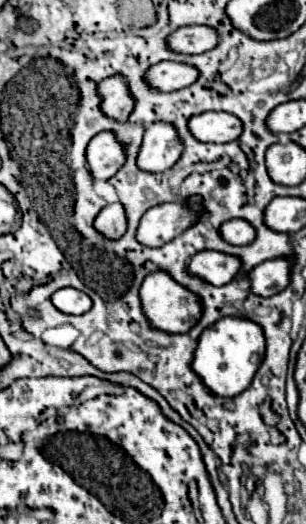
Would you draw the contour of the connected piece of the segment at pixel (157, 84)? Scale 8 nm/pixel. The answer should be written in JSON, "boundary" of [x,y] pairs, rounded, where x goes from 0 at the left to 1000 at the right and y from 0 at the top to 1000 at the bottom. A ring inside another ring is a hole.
{"boundary":[[[529,116],[529,120],[497,124],[471,139],[471,151],[484,166],[529,177],[556,177],[556,174],[582,174],[595,166],[627,162],[647,151],[647,135],[634,135],[634,128],[601,124],[601,120]]]}

